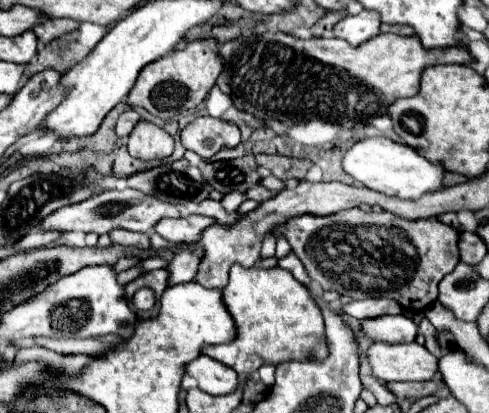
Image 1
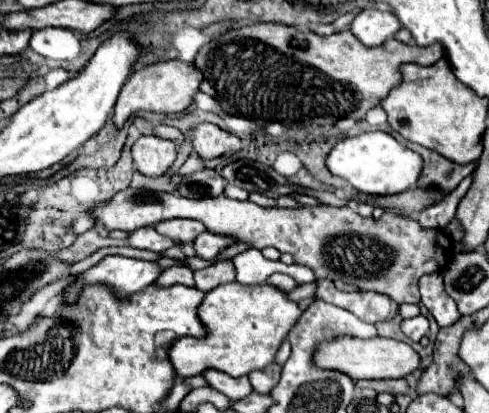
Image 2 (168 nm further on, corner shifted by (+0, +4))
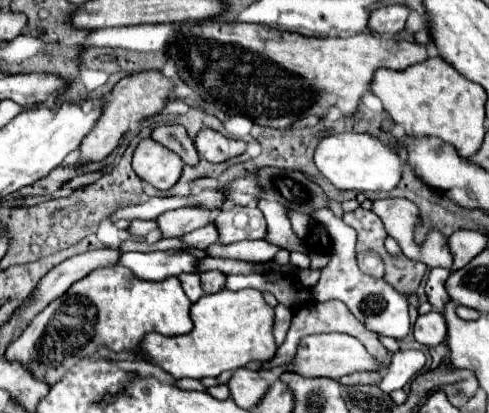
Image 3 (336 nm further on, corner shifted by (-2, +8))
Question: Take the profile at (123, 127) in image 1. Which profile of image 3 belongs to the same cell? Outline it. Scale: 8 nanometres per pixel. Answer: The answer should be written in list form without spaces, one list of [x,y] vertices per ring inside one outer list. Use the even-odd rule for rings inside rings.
[[[180,124],[156,126],[152,130],[152,138],[160,144],[166,144],[170,150],[174,150],[186,164],[196,164],[200,160],[196,148],[194,148],[194,142],[186,134],[184,126],[180,126]]]

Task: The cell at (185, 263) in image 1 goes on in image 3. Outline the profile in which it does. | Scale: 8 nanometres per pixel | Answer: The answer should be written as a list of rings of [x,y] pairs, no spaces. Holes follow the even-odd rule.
[[[232,206],[222,210],[214,226],[218,228],[220,244],[234,244],[240,240],[258,240],[264,238],[266,220],[264,214],[254,206]]]

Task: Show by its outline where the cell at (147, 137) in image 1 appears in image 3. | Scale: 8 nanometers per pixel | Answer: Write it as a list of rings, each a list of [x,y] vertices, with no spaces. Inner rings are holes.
[[[152,138],[140,140],[132,158],[134,172],[158,190],[168,190],[176,184],[182,172],[182,158]]]

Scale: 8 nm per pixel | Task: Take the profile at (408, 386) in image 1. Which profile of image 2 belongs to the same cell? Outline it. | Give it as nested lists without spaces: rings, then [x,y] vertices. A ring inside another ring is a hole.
[[[404,378],[398,380],[360,380],[356,382],[358,388],[374,388],[376,392],[390,392],[390,394],[404,394],[408,390],[408,384]]]

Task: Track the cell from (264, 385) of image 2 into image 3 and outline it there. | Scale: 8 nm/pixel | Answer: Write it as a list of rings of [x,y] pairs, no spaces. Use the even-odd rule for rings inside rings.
[[[328,300],[328,302],[312,302],[312,304],[308,304],[308,306],[304,306],[304,308],[300,308],[300,310],[296,312],[296,316],[292,318],[292,326],[290,326],[290,330],[288,330],[286,340],[278,346],[276,356],[260,366],[260,372],[268,372],[270,368],[288,364],[288,362],[294,358],[294,352],[298,350],[300,338],[310,336],[310,334],[320,334],[320,332],[344,332],[344,334],[356,336],[356,338],[368,348],[368,352],[370,352],[372,356],[376,356],[380,362],[390,362],[390,358],[392,358],[392,354],[378,342],[376,334],[370,332],[362,322],[358,322],[358,320],[354,318],[354,314],[346,308],[346,304],[342,304],[342,302],[338,302],[338,300]]]

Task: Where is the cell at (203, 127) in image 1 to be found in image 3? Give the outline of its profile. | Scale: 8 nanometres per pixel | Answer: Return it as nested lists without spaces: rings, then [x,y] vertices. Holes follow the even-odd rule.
[[[212,128],[200,130],[194,144],[196,144],[198,154],[206,158],[208,162],[226,162],[228,158],[242,154],[248,146],[242,140],[232,140],[232,138],[222,136],[218,130],[212,130]]]

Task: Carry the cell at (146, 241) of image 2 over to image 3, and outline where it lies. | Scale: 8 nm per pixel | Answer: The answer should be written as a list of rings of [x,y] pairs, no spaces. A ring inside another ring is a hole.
[[[210,220],[208,226],[196,230],[196,232],[190,232],[186,236],[180,236],[180,240],[186,244],[186,246],[192,246],[192,248],[198,248],[198,250],[204,250],[208,248],[210,244],[214,244],[218,240],[218,232]]]

